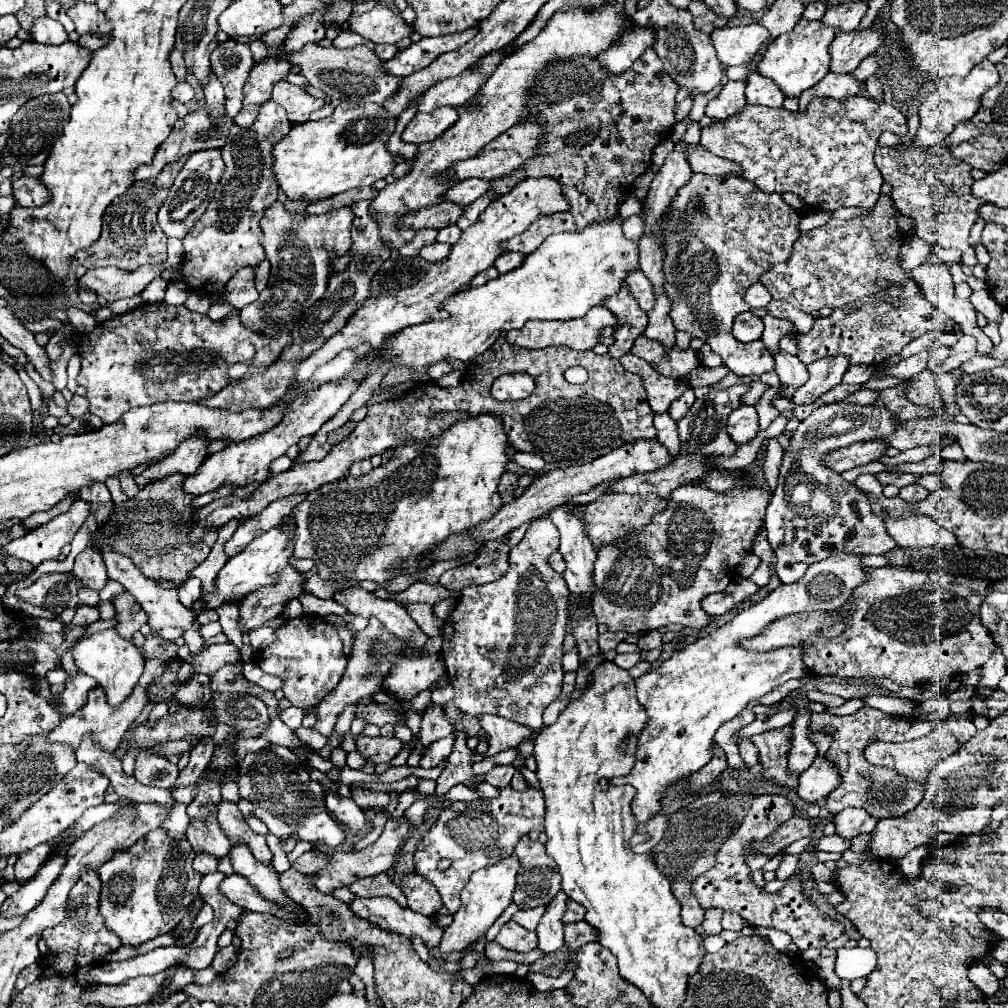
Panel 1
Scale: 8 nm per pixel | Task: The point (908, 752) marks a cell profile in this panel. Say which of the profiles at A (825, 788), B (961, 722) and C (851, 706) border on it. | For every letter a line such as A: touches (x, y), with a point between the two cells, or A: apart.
A: apart
B: touches (953, 735)
C: apart

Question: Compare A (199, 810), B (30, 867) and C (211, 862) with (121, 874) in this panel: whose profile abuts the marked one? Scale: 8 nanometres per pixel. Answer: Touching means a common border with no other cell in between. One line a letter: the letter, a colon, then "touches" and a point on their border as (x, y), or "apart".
A: touches (191, 845)
B: apart
C: touches (194, 867)

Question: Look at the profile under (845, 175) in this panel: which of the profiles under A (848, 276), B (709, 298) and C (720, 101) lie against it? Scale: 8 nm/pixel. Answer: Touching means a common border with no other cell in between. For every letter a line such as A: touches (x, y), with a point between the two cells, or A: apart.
A: touches (876, 201)
B: touches (760, 188)
C: touches (729, 118)

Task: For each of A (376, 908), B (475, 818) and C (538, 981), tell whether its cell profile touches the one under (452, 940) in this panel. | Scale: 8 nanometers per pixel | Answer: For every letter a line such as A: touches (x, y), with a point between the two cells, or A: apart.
A: touches (449, 953)
B: touches (471, 875)
C: apart

